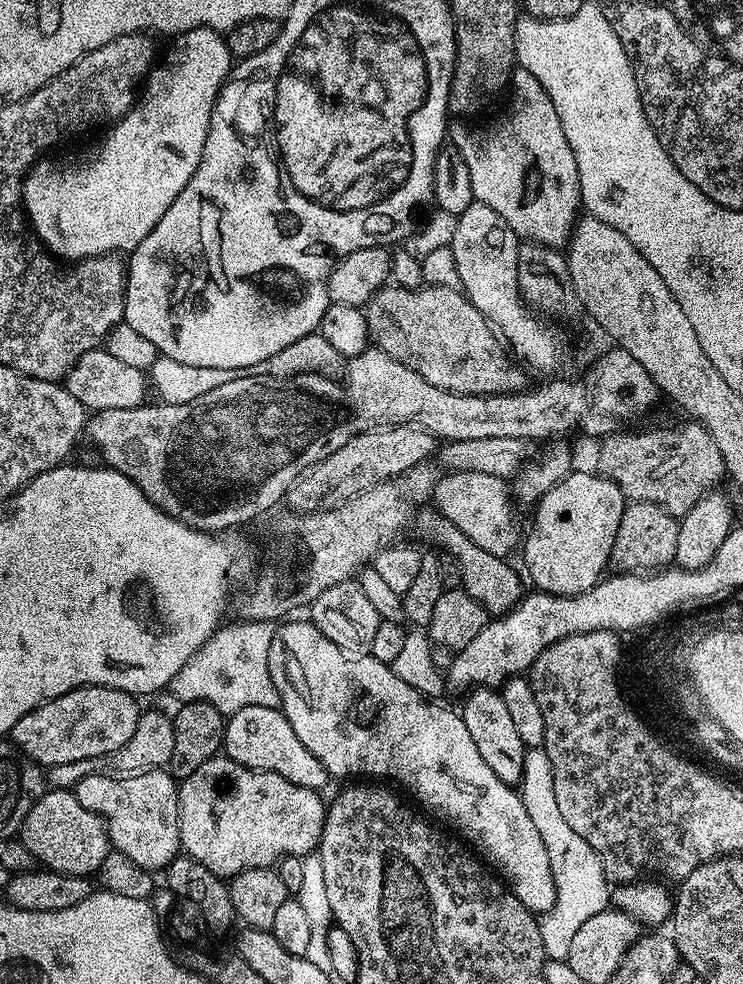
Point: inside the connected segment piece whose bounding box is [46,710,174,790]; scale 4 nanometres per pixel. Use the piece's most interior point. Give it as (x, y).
(148, 750)

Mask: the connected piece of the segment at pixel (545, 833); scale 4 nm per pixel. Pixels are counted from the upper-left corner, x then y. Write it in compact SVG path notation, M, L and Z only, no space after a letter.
M543 748L525 751L524 773L518 791L524 800L526 814L530 814L538 834L542 834L542 842L546 842L546 854L550 858L550 870L556 887L554 906L539 917L544 954L548 960L566 960L574 934L590 918L602 914L609 907L610 881L590 842L581 838L558 811L558 801L554 798L554 774L550 770L550 758Z

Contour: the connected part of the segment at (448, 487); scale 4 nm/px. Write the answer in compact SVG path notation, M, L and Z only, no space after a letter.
M448 472L441 475L436 481L436 491L434 493L434 507L441 516L450 518L466 538L470 538L477 546L482 546L482 550L488 550L495 556L507 557L508 551L512 547L517 547L521 539L522 532L516 529L516 512L512 509L513 501L510 499L510 488L501 477L490 474L474 474L473 472Z

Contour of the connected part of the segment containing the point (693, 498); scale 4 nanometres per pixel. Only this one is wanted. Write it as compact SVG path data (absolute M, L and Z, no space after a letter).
M699 422L689 423L681 428L658 428L654 432L619 430L603 437L595 465L599 475L613 480L629 501L657 504L677 518L686 515L726 476L724 459L708 429Z

